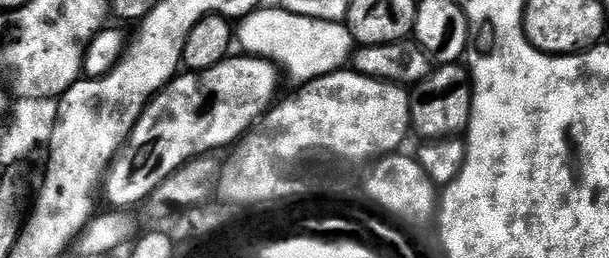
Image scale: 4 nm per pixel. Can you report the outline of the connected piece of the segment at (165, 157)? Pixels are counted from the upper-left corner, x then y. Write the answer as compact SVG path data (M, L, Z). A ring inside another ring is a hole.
M229 56L220 62L214 68L209 70L197 70L195 72L184 72L179 76L172 79L155 98L149 102L148 107L142 112L142 116L138 120L138 124L134 124L132 129L132 135L128 137L127 142L124 143L124 147L119 150L116 154L116 159L112 161L111 166L108 168L108 173L106 175L106 181L103 183L102 190L103 193L108 193L108 198L113 202L113 207L116 208L132 208L128 206L134 206L138 202L147 203L155 190L164 183L166 179L172 175L175 170L181 170L181 168L186 165L186 163L191 162L201 156L207 155L209 152L216 152L212 150L220 150L225 146L225 148L231 147L233 144L240 141L269 110L272 109L274 103L277 101L278 95L276 95L276 89L280 86L280 76L282 77L281 71L278 66L273 61L268 61L265 58L253 57L253 56L241 56L242 58L235 58L235 56Z

